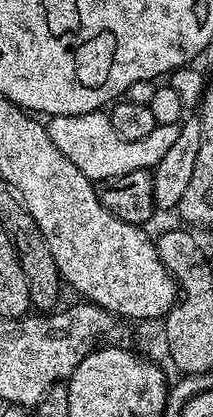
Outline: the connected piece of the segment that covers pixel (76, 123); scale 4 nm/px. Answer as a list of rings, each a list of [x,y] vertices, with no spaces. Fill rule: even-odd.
[[[89,110],[81,116],[53,116],[46,127],[50,142],[54,142],[54,146],[58,146],[58,150],[62,150],[62,154],[66,154],[66,158],[70,158],[70,162],[74,162],[74,166],[78,166],[78,170],[93,182],[130,174],[139,168],[152,170],[180,132],[175,124],[157,124],[146,138],[123,140],[114,130],[111,119],[100,110]]]

